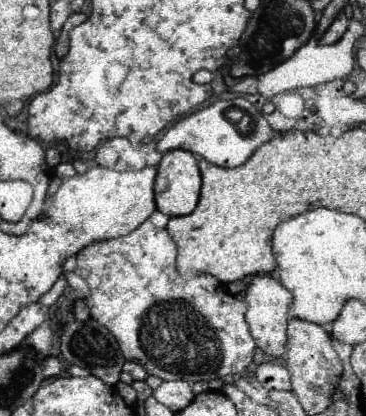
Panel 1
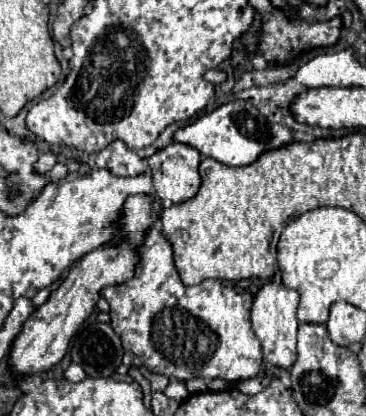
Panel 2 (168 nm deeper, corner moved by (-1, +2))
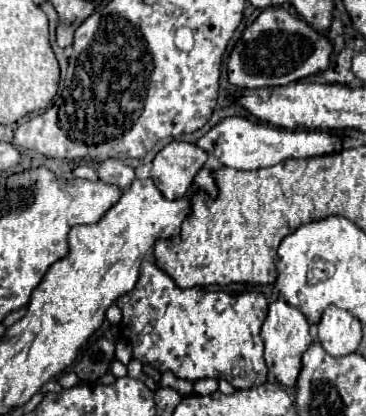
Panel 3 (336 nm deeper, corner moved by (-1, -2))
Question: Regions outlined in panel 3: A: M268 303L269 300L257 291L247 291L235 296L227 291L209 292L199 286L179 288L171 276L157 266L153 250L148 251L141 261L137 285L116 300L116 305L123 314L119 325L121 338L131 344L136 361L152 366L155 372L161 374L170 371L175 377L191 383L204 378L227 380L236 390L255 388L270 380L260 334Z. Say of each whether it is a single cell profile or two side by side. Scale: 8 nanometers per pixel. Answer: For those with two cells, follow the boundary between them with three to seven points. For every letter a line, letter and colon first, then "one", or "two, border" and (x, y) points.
A: one

